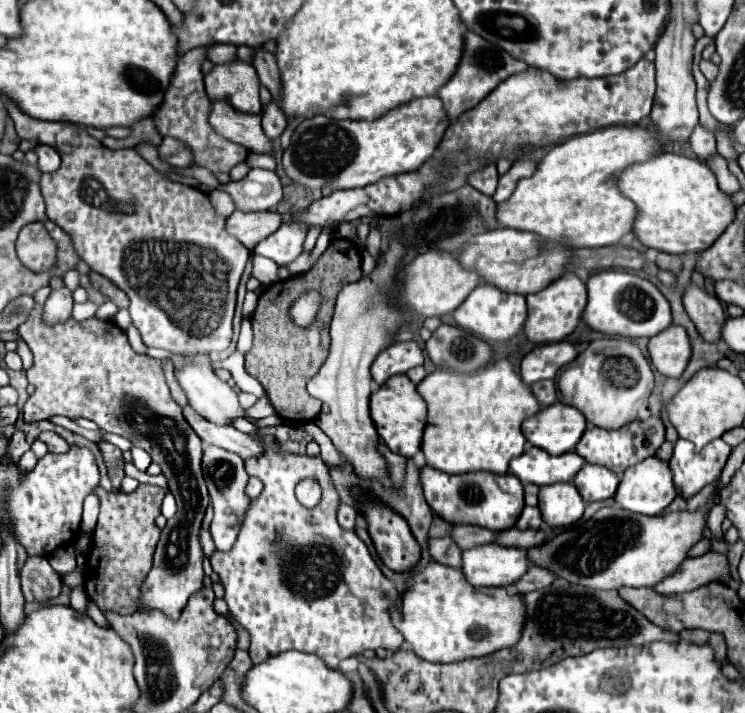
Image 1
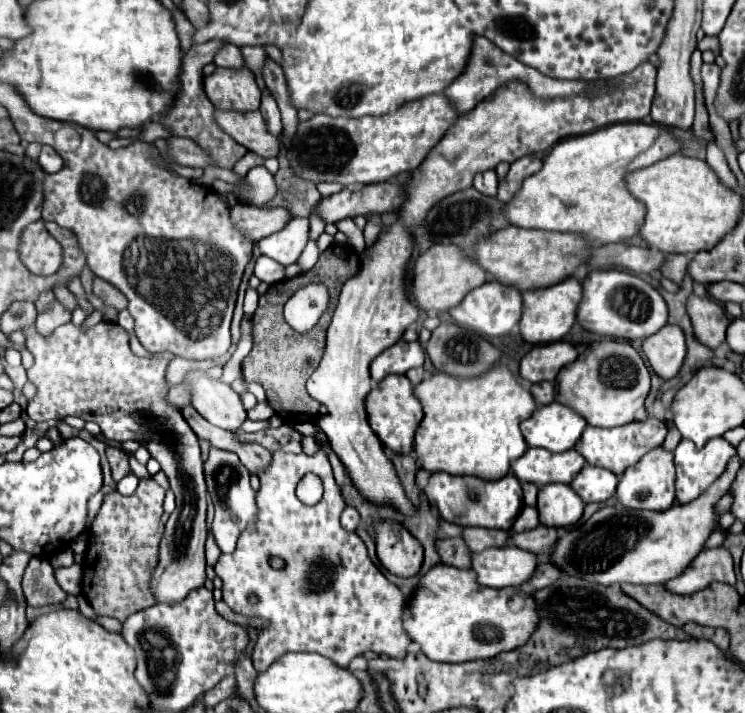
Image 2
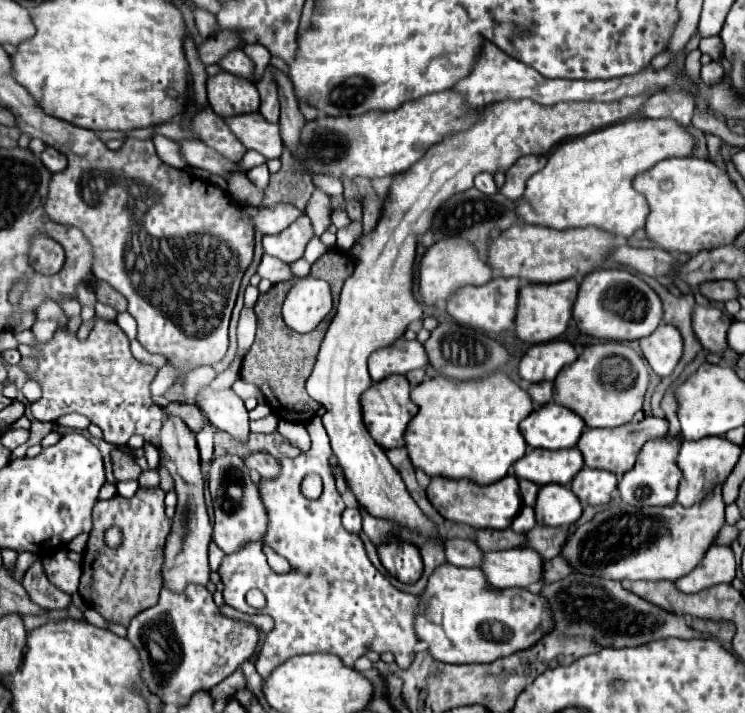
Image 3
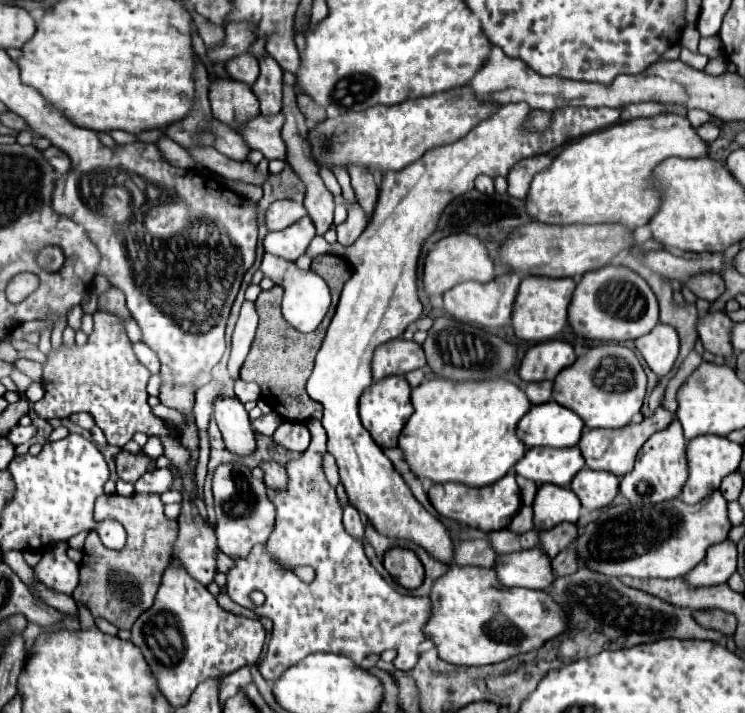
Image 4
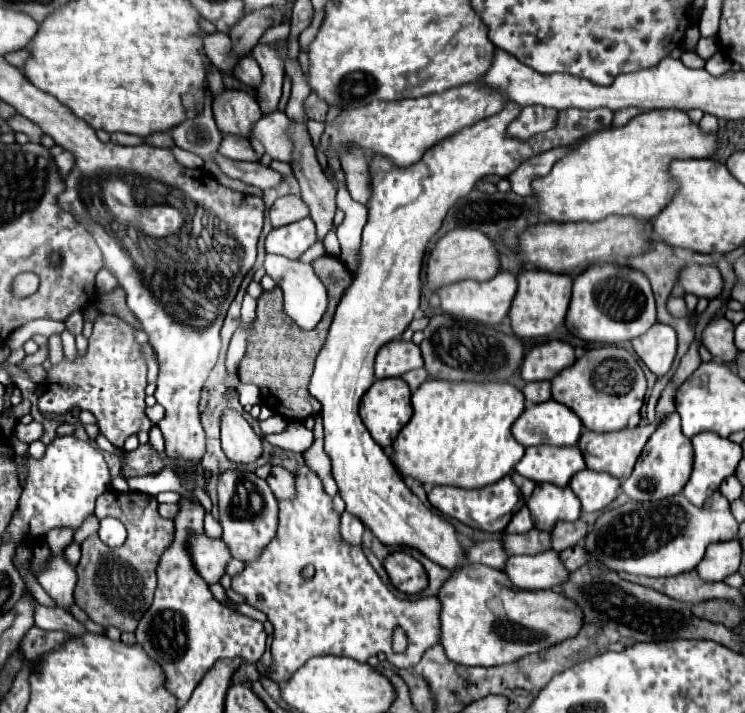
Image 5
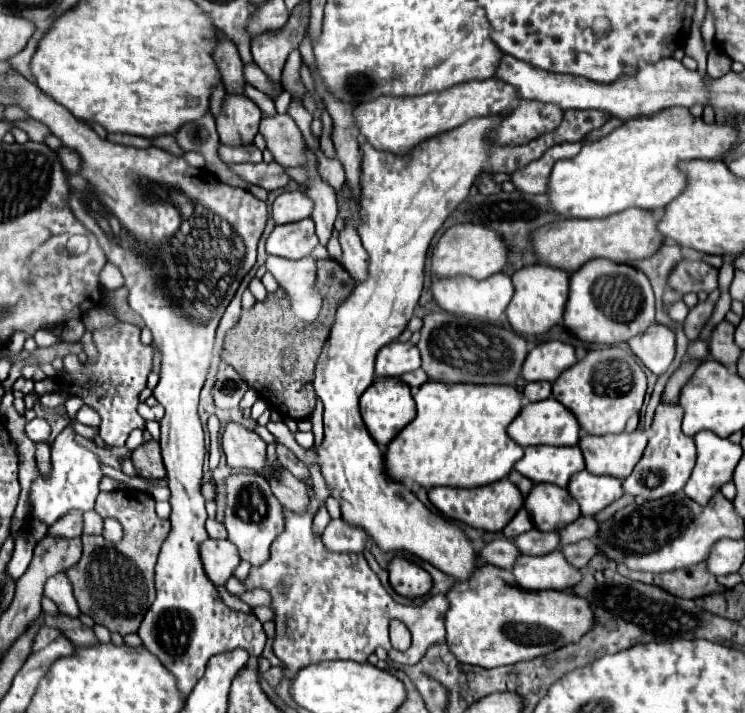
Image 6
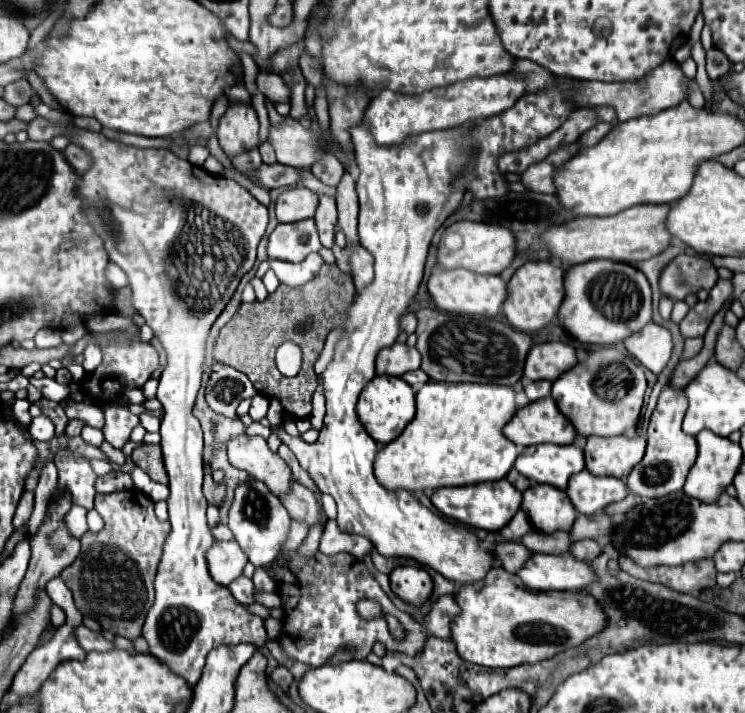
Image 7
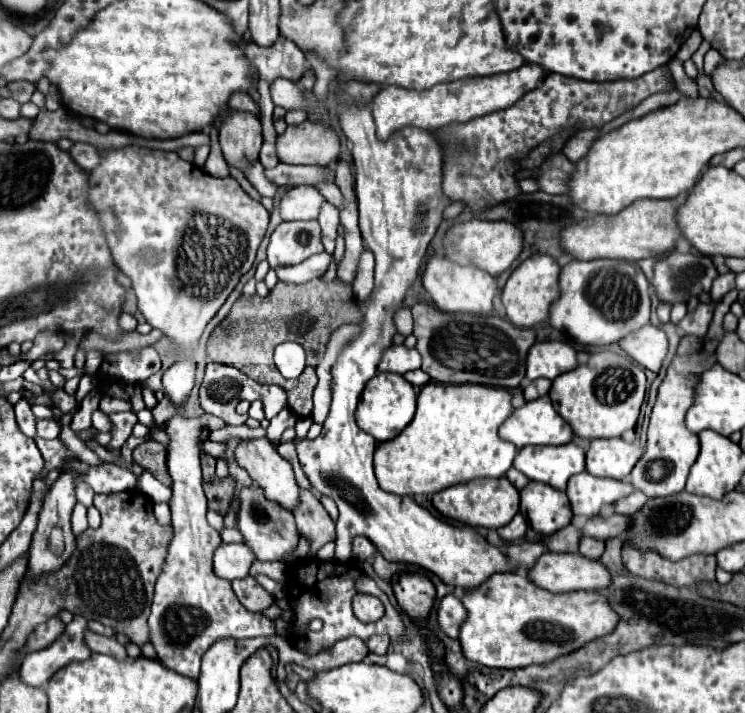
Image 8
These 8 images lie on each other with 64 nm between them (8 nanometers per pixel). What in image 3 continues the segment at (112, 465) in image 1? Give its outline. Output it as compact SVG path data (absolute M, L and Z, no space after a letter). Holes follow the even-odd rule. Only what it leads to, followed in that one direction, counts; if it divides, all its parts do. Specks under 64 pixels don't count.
M118 448L112 452L112 464L114 464L116 480L138 480L142 472L138 462L128 452L122 452Z

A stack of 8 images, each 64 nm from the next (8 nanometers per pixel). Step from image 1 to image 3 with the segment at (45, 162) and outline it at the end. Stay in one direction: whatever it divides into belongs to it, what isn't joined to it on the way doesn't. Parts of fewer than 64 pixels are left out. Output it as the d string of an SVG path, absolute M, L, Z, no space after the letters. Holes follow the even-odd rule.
M48 146L48 148L40 154L40 158L42 158L44 166L46 166L50 172L62 172L62 170L66 168L66 164L68 164L66 156L64 156L62 152L58 152L56 148L52 148L52 146Z

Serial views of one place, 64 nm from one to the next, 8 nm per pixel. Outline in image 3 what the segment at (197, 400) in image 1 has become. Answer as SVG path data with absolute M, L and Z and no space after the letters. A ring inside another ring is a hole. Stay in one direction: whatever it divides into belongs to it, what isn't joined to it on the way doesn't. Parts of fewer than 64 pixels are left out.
M208 390L200 400L198 406L208 414L212 426L218 430L224 430L232 438L246 442L250 436L248 428L248 410L244 408L244 402L240 396L236 396L232 390L212 392Z

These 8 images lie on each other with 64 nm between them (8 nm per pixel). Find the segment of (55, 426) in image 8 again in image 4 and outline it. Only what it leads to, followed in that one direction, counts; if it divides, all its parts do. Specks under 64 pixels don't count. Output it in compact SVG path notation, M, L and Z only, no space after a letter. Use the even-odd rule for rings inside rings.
M30 424L30 426L14 426L8 434L8 440L18 446L18 444L24 444L24 442L30 442L32 438L36 436L36 426Z

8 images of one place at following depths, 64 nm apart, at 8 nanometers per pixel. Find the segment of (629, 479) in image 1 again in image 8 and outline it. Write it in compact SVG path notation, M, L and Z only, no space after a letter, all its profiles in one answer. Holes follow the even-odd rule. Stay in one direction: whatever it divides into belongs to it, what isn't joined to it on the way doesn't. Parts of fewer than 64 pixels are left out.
M698 350L688 356L674 356L672 364L668 366L666 378L662 380L662 384L658 388L658 398L652 408L646 452L642 454L642 460L634 466L634 470L630 474L632 486L636 490L642 490L648 498L672 496L672 494L684 490L688 472L700 452L698 436L688 432L688 428L684 424L684 416L686 416L688 408L694 404L696 384L700 382L702 372L706 372L714 364L716 364L716 354L706 354L704 350Z

